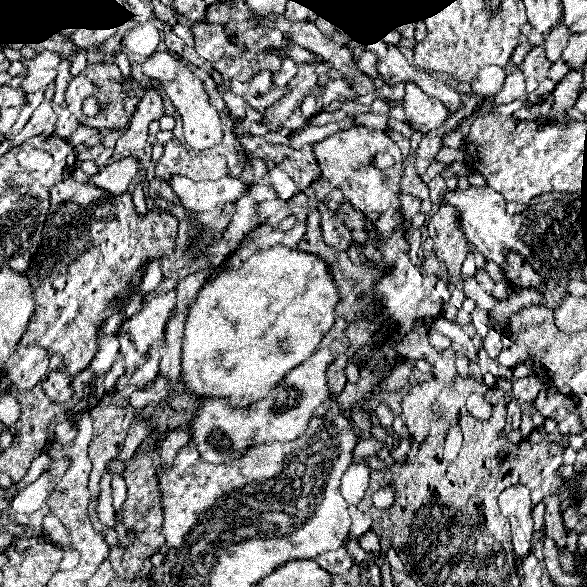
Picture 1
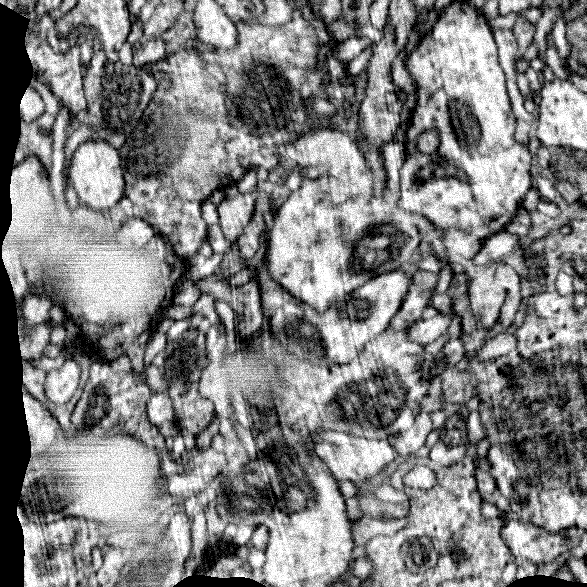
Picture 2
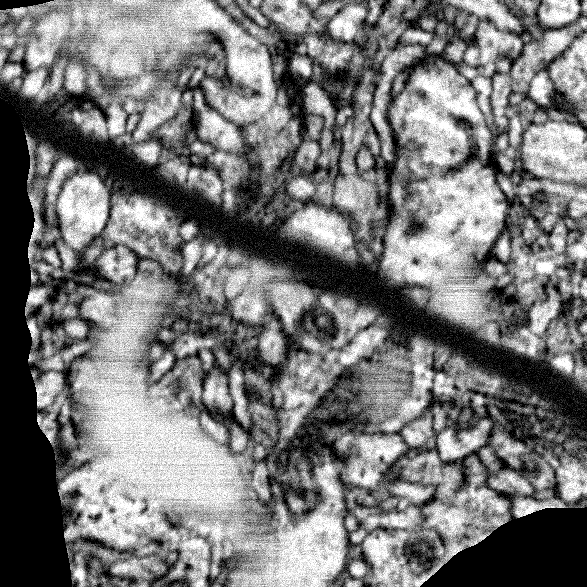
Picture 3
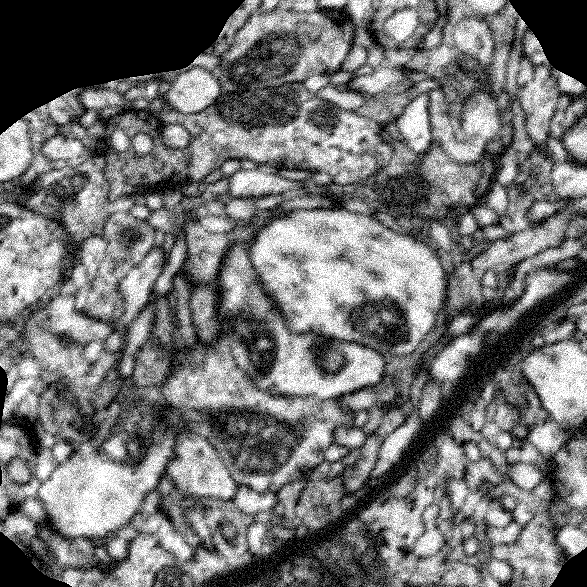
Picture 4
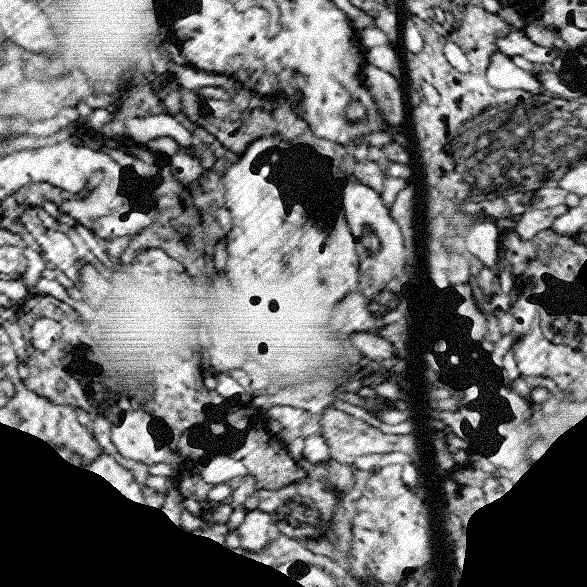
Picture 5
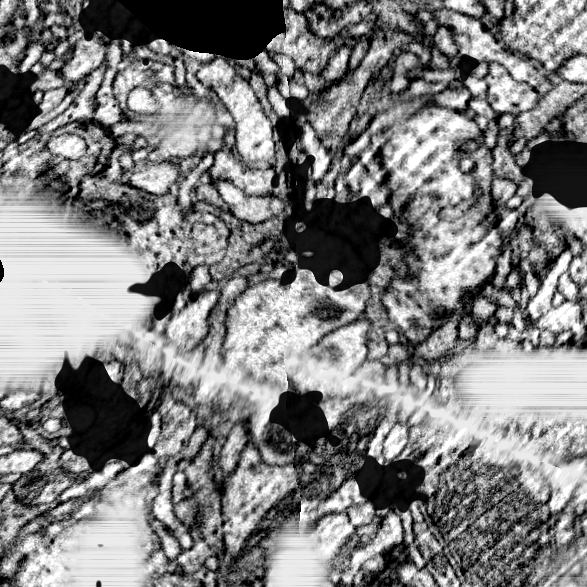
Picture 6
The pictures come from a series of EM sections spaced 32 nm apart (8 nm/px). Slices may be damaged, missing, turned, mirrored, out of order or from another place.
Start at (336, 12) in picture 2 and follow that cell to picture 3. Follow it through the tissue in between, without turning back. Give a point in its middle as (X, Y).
(302, 66)

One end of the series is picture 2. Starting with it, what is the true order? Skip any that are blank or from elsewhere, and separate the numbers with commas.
2, 4, 3, 5, 6, 1

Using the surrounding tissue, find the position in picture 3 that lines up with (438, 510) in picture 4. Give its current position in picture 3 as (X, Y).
(548, 339)

